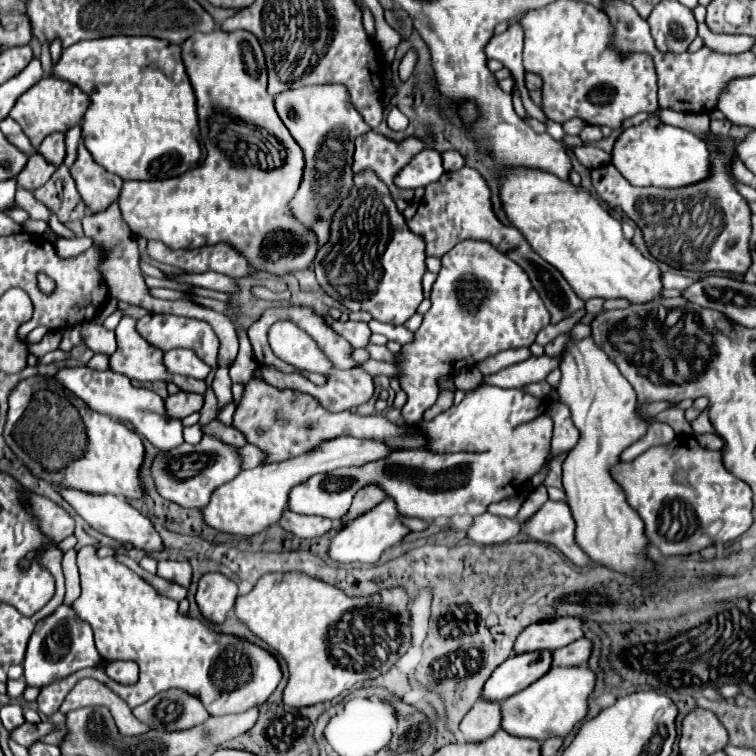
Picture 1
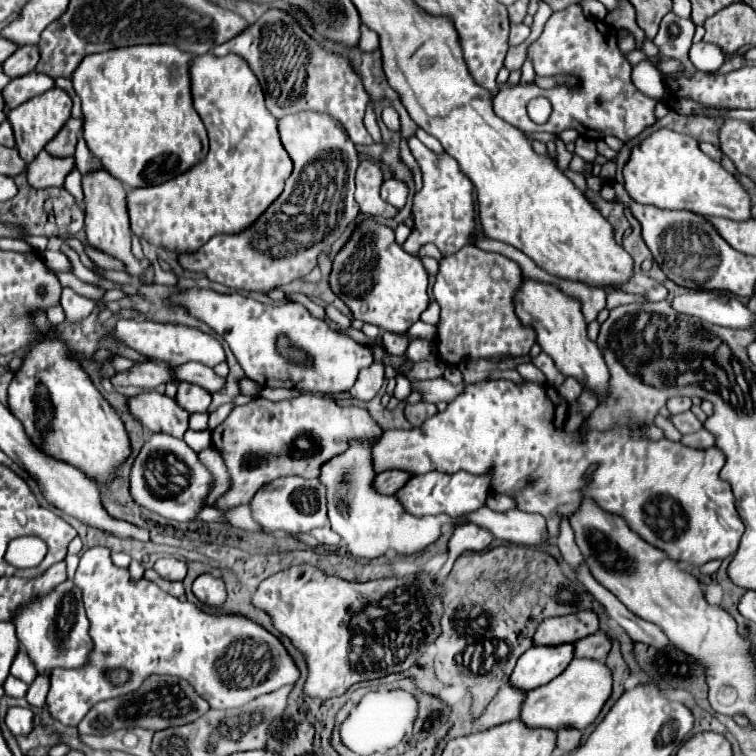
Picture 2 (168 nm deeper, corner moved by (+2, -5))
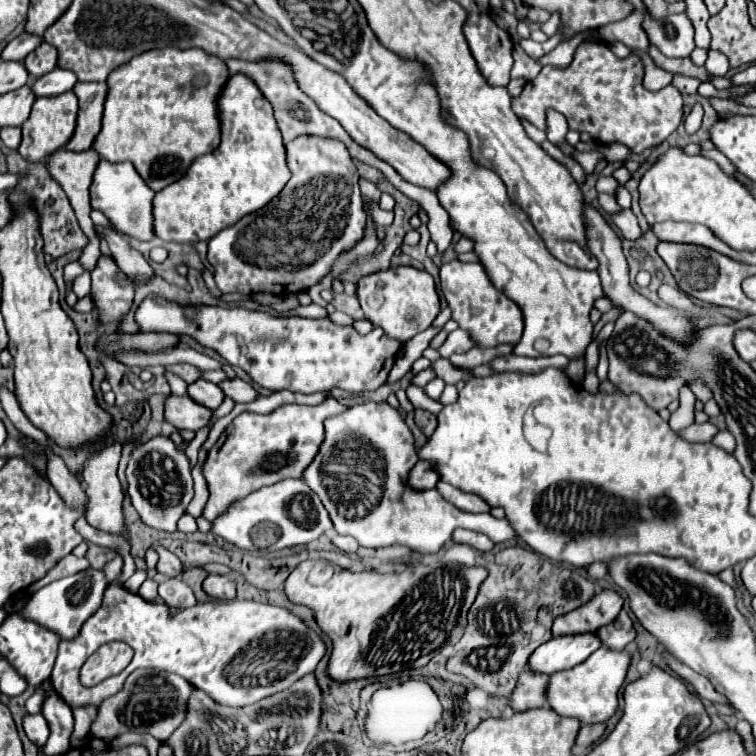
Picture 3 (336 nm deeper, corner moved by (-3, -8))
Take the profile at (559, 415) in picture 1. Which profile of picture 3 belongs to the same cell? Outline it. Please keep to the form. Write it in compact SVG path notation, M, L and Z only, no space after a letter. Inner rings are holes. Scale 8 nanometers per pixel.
M705 422L705 424L691 424L689 428L681 430L679 434L681 434L687 442L711 442L717 432L719 432L717 426L713 426L711 422Z

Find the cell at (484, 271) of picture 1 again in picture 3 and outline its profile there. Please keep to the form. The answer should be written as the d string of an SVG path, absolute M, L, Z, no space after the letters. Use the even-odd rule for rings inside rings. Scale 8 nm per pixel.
M451 260L441 266L441 292L453 312L453 320L459 328L471 332L471 336L481 344L481 348L493 348L497 344L517 344L523 334L523 314L519 306L503 296L491 280L487 278L483 266L479 262L463 264L459 260Z

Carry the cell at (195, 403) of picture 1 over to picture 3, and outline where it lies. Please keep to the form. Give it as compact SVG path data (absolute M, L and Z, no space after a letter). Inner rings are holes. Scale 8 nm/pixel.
M197 380L197 382L193 382L193 384L189 384L189 396L195 400L195 402L199 402L199 404L203 404L203 406L207 406L207 408L219 408L219 404L223 402L223 398L225 398L225 394L223 394L223 390L217 386L217 384L213 384L213 382L207 382L207 380Z

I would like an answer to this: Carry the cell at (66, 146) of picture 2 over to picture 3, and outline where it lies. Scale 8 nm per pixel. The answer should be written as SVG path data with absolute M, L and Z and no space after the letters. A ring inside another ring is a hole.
M77 82L73 92L79 100L79 114L77 114L75 134L67 142L65 148L73 152L83 152L93 146L93 140L101 130L107 84L105 82Z

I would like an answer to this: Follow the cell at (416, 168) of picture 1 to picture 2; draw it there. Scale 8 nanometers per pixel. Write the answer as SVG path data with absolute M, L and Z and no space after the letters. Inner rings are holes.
M390 177L390 179L384 181L380 195L382 195L382 199L388 201L390 205L402 209L402 207L406 205L406 201L408 201L410 189L408 189L408 185L406 185L404 181L400 181L400 179L396 179L396 177Z

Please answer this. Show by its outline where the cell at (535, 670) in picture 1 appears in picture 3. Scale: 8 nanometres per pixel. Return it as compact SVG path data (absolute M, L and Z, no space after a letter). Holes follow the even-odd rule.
M583 632L579 636L555 636L531 654L529 668L543 674L567 670L587 660L599 648L601 640L597 632Z

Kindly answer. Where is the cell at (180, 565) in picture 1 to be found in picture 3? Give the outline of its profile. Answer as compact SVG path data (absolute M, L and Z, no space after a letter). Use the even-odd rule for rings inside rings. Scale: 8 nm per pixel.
M155 546L155 550L157 550L157 554L159 554L159 562L157 562L157 572L161 572L161 574L165 574L165 576L169 576L169 578L179 578L181 574L183 574L183 566L181 566L181 560L173 554L173 552L169 552L169 550L165 550L163 546Z

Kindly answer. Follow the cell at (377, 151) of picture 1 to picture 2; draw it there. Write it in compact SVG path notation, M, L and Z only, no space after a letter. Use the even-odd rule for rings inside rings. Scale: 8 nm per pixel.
M362 159L356 171L356 201L360 205L360 211L374 217L392 219L398 213L398 209L382 201L380 197L382 181L384 181L384 175L382 175L380 163L374 159Z

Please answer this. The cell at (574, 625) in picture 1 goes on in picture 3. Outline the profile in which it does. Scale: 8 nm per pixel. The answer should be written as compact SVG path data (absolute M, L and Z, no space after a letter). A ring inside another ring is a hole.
M599 590L587 604L575 608L553 622L553 636L595 632L613 622L623 608L623 598L615 590Z

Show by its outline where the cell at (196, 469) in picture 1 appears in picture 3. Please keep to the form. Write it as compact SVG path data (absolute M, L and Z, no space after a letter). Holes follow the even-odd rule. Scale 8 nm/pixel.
M155 436L139 444L131 452L127 464L127 480L129 480L131 502L139 512L141 520L151 528L175 532L177 520L185 514L187 504L193 498L193 478L191 478L187 456L177 452L177 446L171 442L171 438Z

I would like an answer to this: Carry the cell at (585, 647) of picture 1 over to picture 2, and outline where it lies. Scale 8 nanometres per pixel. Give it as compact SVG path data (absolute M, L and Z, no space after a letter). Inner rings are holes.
M594 633L574 643L574 657L604 661L610 651L610 637L606 633Z

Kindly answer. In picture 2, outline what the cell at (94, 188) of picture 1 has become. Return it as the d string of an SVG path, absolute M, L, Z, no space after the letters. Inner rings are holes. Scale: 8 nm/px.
M98 169L98 173L86 173L86 177L82 177L82 191L84 191L84 199L82 199L82 209L86 215L86 237L88 243L110 253L112 257L120 259L126 263L126 271L130 275L142 275L150 263L148 261L138 261L134 259L134 255L130 253L130 223L128 223L128 211L126 211L126 189L122 185L122 181L118 181L116 177L112 177L110 173L106 173L104 169Z

